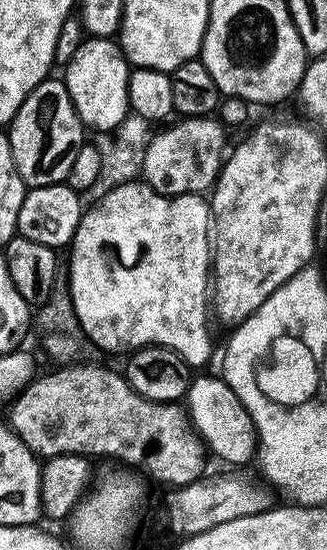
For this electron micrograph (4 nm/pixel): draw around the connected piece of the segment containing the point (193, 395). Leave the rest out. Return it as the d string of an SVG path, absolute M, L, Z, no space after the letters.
M195 376L190 383L189 391L184 398L186 414L193 432L200 438L201 444L211 454L215 453L222 461L230 465L242 465L251 460L256 449L256 434L250 413L240 403L238 396L230 390L221 376Z

